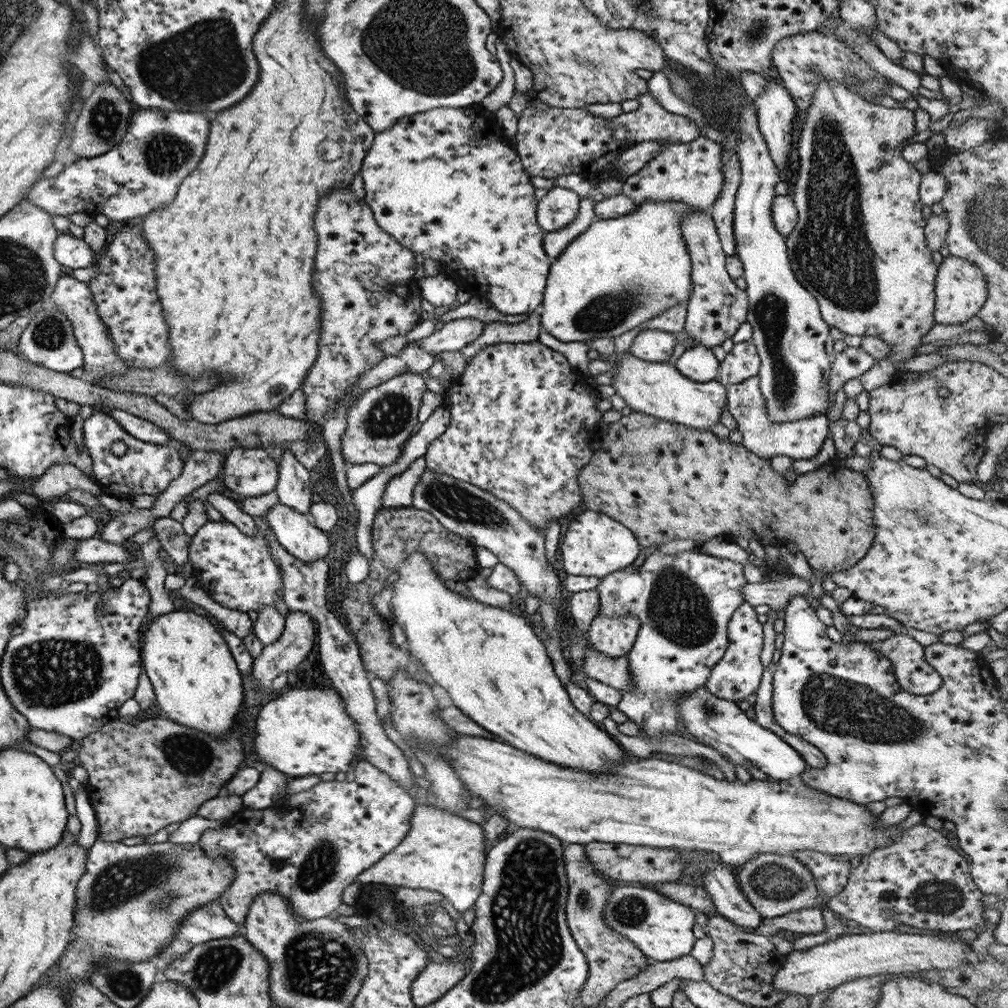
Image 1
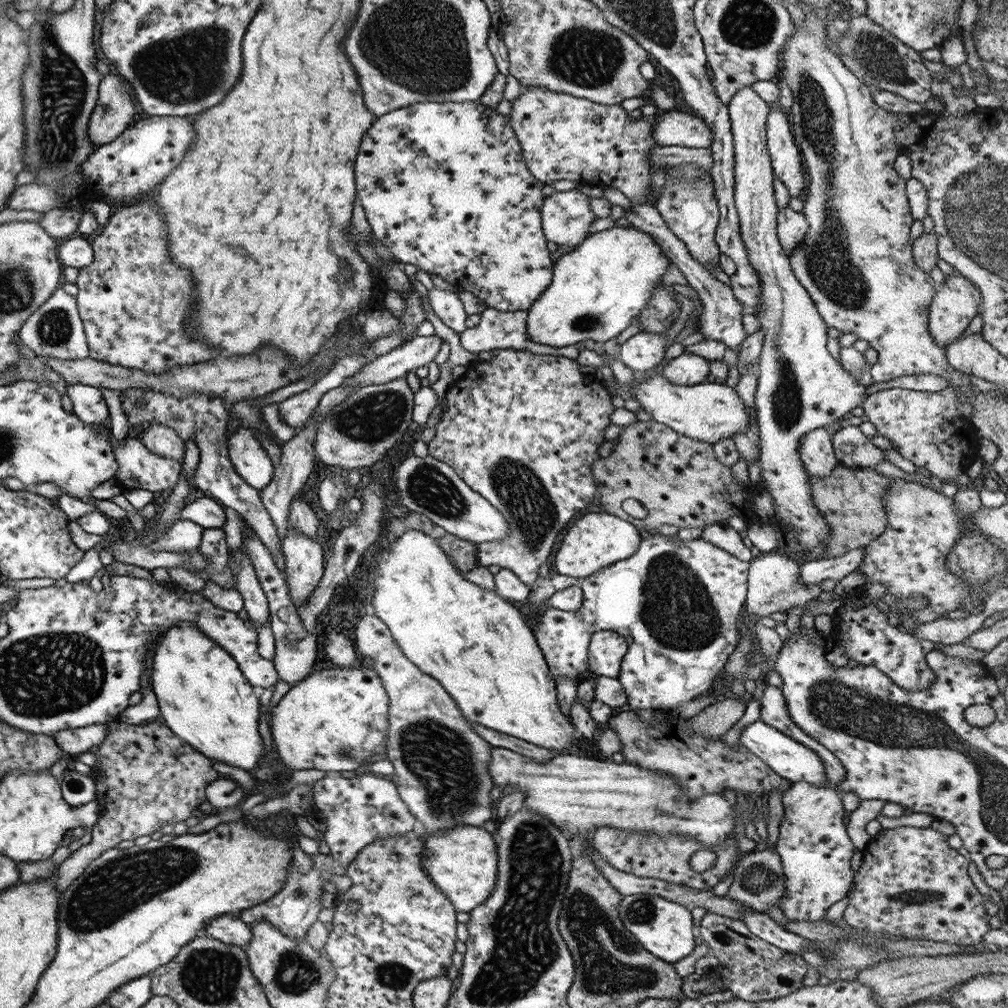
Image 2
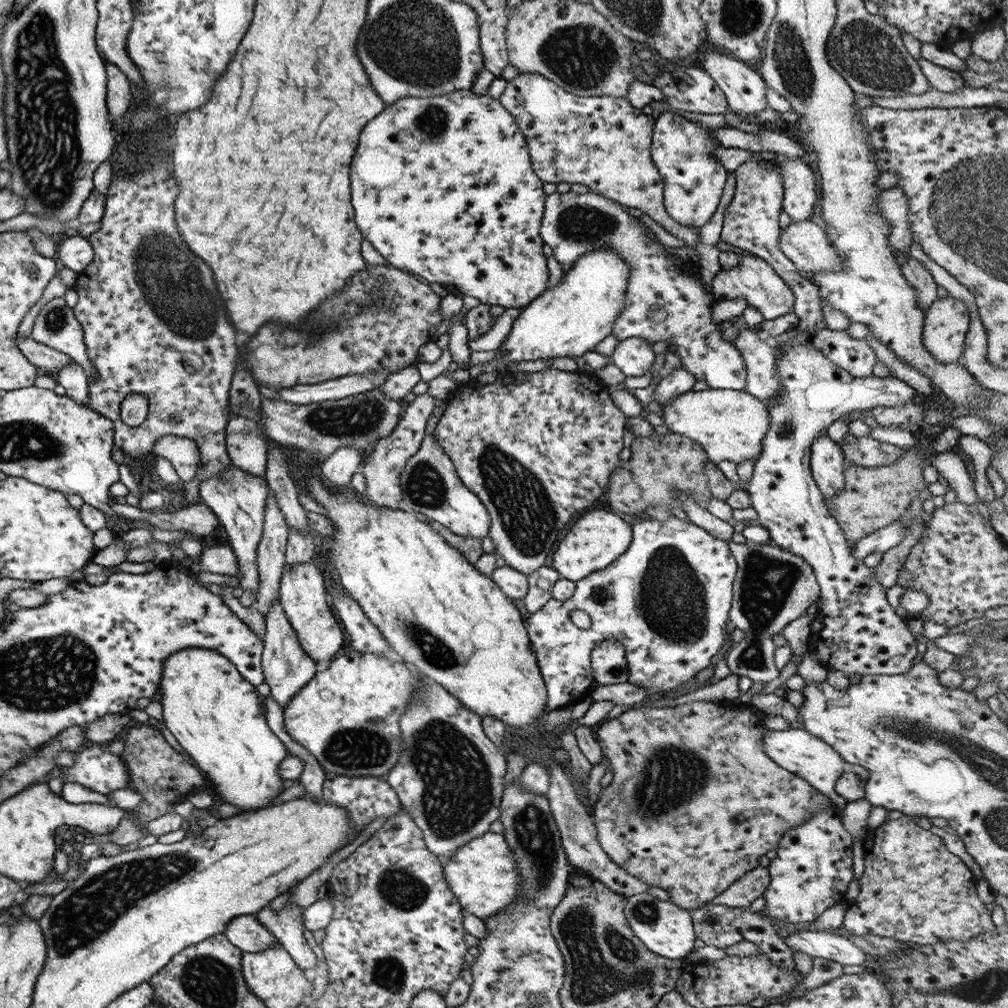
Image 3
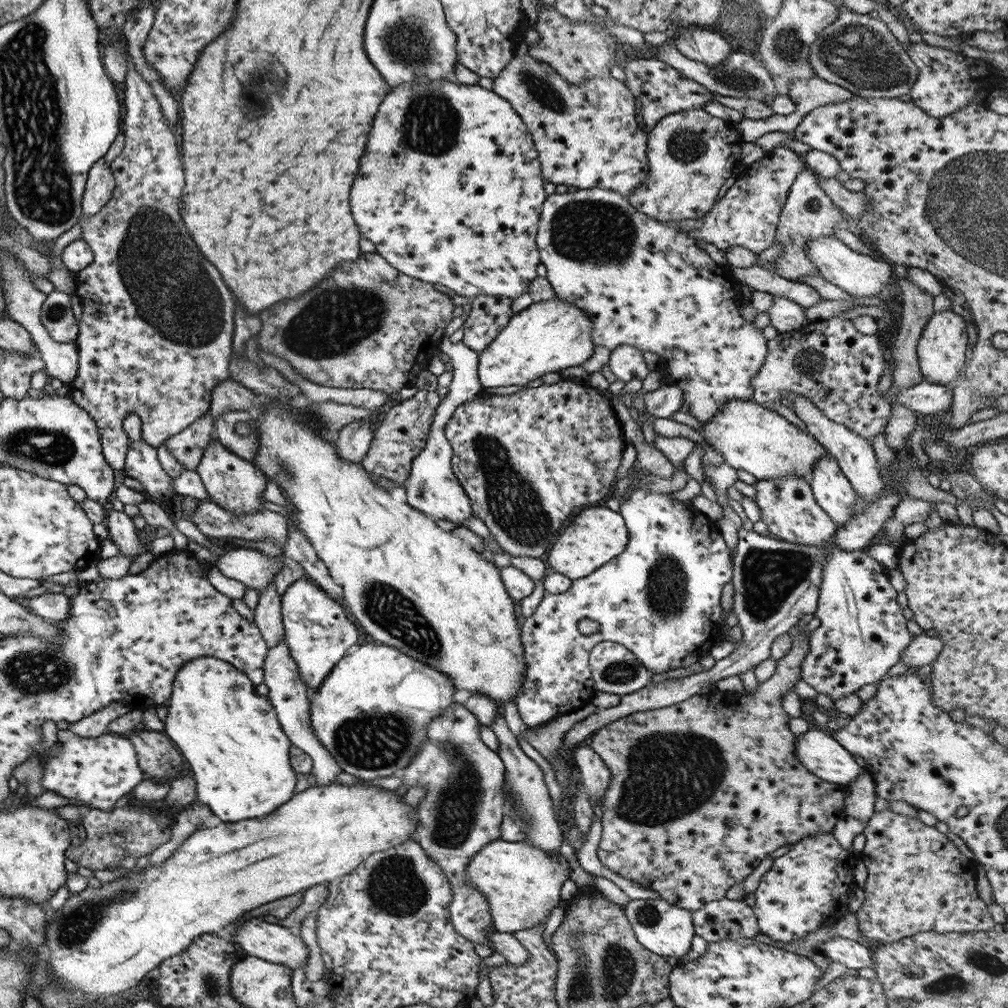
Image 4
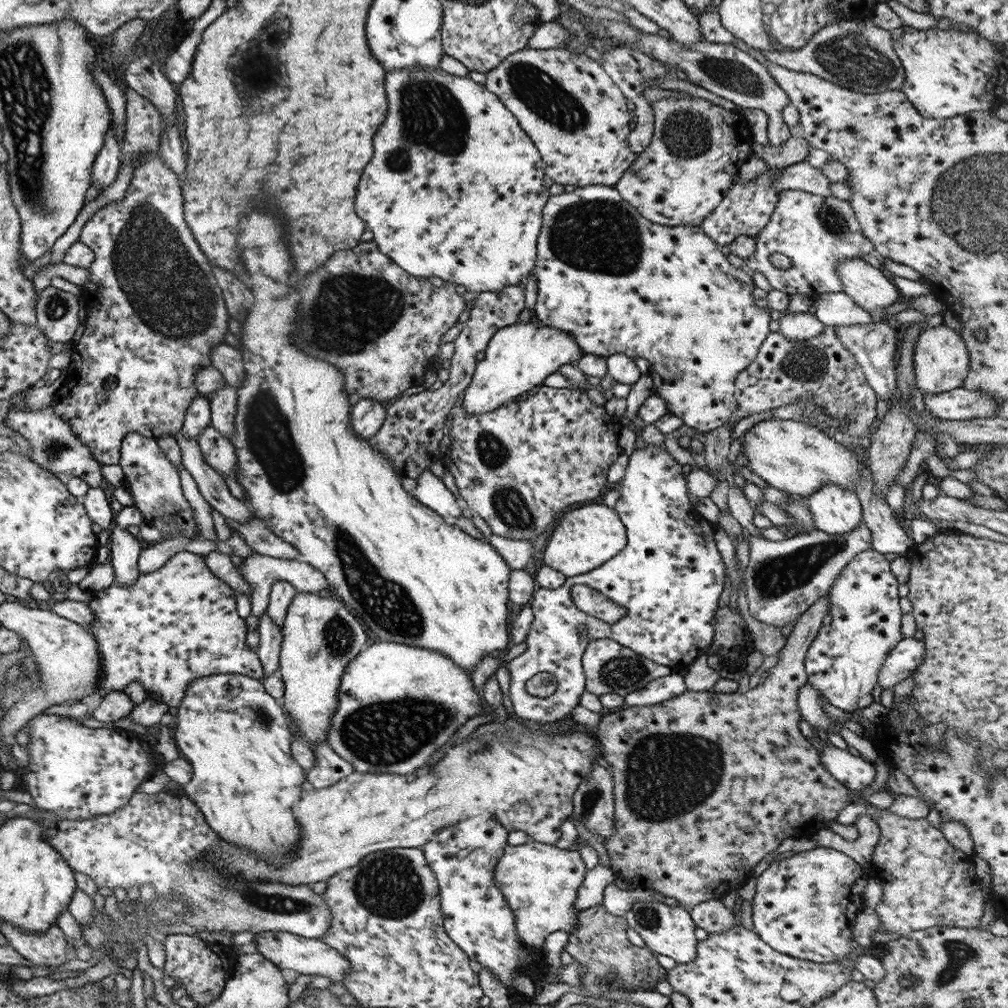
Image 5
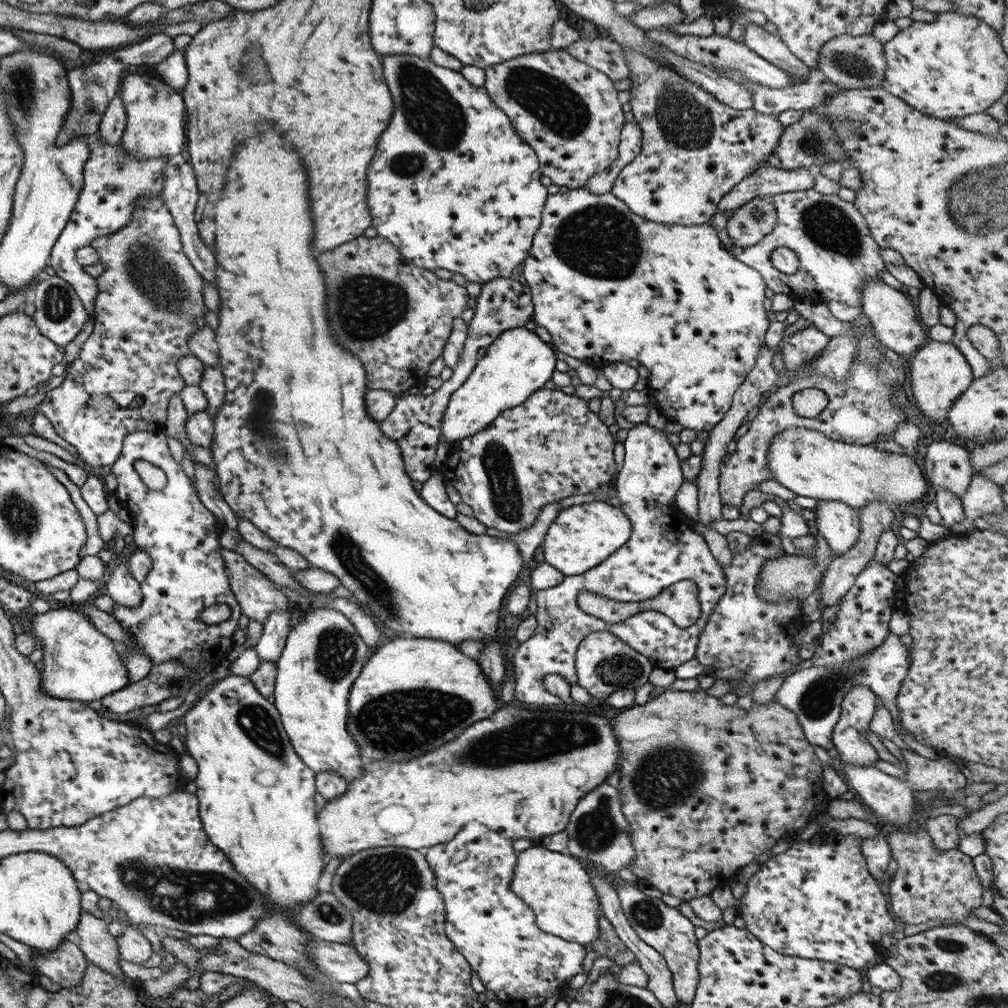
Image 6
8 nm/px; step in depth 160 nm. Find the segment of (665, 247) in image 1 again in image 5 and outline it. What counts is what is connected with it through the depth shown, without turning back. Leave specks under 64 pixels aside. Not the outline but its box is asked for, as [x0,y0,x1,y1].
[461,321,582,416]

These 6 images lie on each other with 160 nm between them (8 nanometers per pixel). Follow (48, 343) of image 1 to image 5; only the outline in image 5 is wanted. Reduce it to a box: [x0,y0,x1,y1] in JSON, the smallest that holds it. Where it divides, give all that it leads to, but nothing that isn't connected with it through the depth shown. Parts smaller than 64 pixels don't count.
[35,286,79,342]

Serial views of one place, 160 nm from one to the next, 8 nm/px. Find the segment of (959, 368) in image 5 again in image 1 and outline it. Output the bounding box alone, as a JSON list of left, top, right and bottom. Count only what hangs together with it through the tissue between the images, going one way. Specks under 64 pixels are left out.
[934,258,987,324]

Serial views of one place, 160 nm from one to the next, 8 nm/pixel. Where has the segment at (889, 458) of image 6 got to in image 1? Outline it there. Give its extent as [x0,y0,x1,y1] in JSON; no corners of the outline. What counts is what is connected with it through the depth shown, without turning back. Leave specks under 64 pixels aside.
[611,351,726,430]

